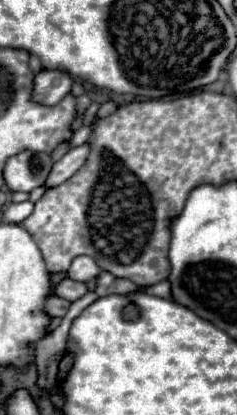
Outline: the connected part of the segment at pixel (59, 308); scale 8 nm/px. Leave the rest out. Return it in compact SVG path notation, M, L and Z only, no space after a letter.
M49 295L47 303L45 303L45 311L51 315L51 317L63 317L71 307L71 301L65 301L57 295Z

